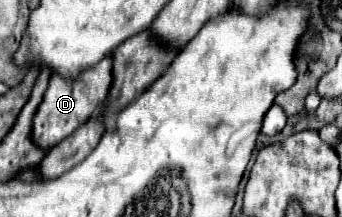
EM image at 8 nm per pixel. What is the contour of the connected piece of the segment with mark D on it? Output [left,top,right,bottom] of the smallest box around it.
[32,55,112,151]

